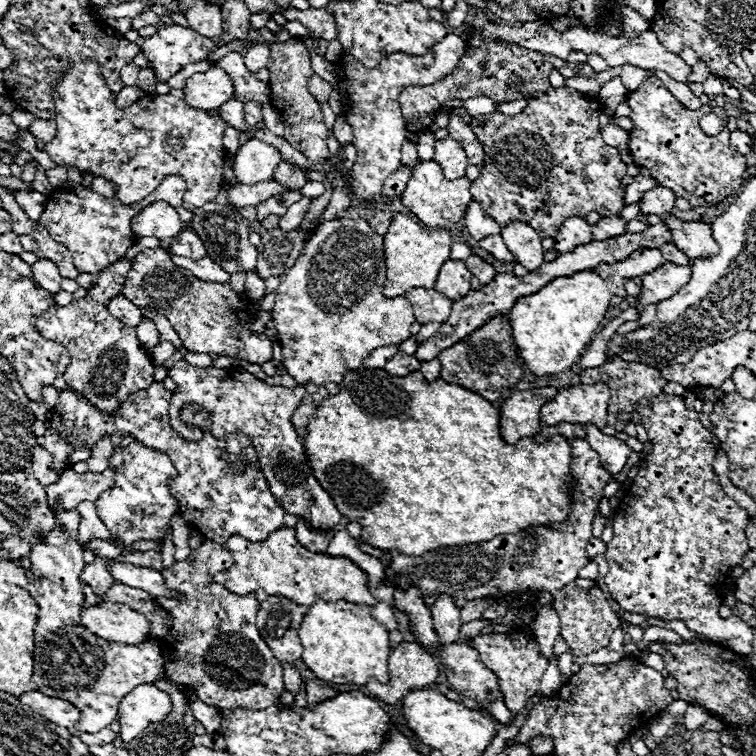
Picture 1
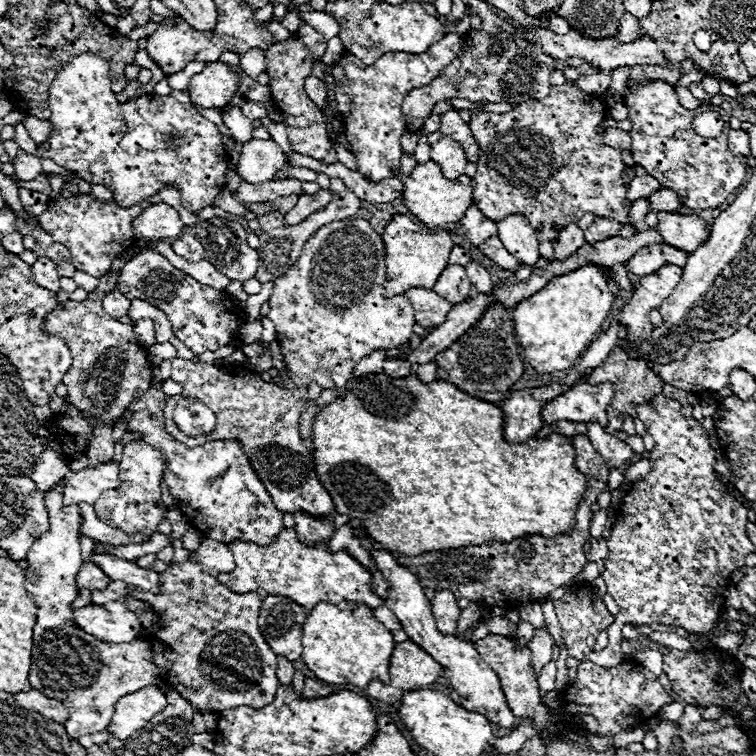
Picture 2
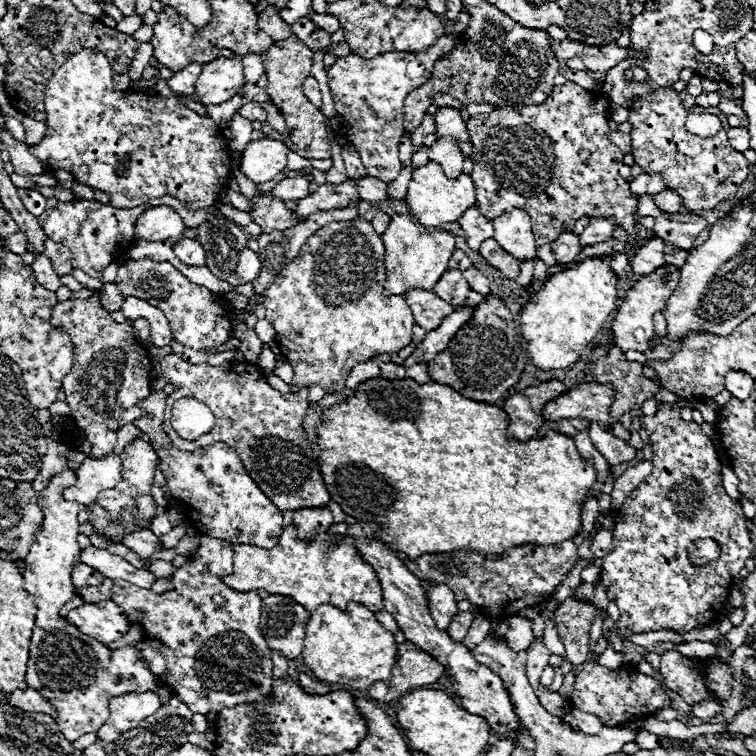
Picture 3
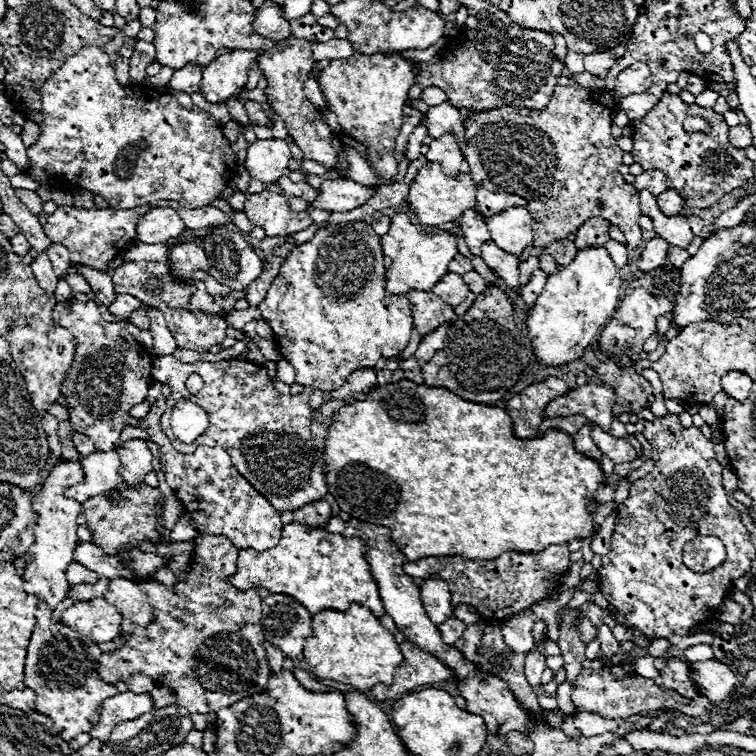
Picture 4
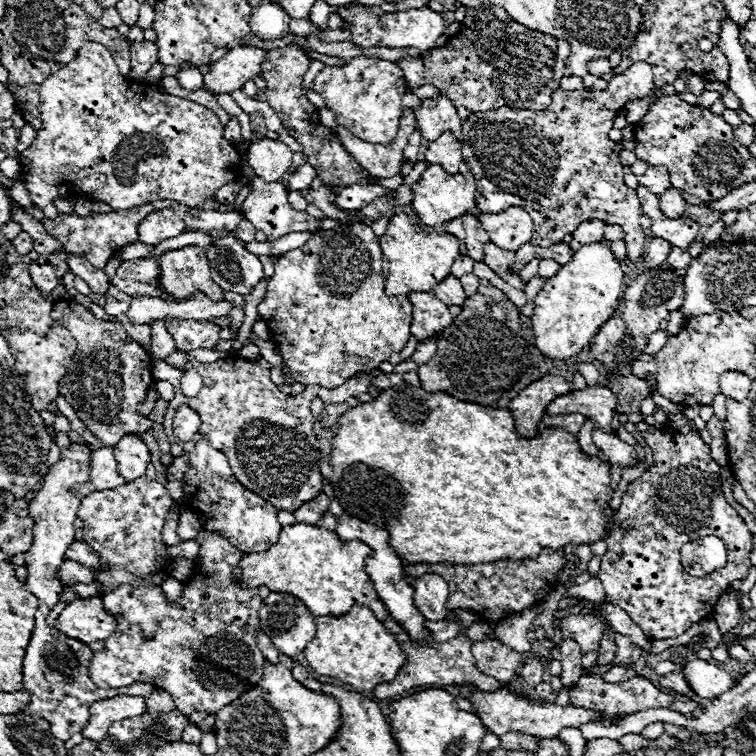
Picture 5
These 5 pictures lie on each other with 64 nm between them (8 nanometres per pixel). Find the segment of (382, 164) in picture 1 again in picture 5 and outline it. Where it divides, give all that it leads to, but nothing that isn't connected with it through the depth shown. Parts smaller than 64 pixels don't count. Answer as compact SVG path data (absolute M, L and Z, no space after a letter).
M356 56L344 60L344 66L326 66L316 76L314 90L324 98L326 108L336 114L336 122L356 138L370 144L390 144L400 126L406 84L402 68L396 62Z

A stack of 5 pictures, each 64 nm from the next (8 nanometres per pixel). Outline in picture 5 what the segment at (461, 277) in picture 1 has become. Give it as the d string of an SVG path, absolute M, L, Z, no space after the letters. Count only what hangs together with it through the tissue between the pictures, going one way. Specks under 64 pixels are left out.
M448 276L448 278L444 278L444 282L440 282L440 284L436 284L434 288L432 288L432 294L436 294L436 298L440 298L444 304L448 304L448 306L452 306L452 304L458 304L458 306L462 306L464 302L466 302L466 292L464 292L464 288L462 288L462 282L460 282L460 278L456 278L456 276Z

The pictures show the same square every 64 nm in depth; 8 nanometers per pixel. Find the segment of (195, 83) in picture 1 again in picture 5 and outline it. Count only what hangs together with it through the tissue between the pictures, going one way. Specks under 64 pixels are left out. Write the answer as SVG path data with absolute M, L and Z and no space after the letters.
M240 46L228 50L226 56L212 62L204 74L204 90L210 94L230 94L240 90L248 80L262 74L262 62L266 52L252 46Z

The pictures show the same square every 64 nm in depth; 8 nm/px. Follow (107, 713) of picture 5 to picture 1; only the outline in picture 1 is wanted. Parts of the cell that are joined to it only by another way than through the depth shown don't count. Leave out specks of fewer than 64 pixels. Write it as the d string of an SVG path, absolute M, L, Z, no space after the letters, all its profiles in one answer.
M140 684L128 692L118 706L118 720L122 724L120 736L124 742L132 742L140 736L148 724L164 720L172 710L172 700L166 692L154 684Z

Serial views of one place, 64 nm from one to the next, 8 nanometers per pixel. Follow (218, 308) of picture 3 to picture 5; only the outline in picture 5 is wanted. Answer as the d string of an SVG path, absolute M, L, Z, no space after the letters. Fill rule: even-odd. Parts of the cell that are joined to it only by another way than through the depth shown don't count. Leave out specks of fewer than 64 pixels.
M154 258L124 260L114 274L114 286L132 298L152 296L168 300L168 294L160 288L160 264ZM166 318L166 328L172 334L176 348L184 352L198 348L212 348L220 342L220 326L216 326L210 320Z

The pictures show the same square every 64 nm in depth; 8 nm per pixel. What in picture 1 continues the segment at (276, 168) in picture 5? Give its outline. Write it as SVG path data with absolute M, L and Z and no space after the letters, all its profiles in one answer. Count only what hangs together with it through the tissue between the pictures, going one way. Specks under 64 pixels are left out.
M252 138L234 154L236 180L246 186L270 180L280 160L282 156L274 146L264 144L258 138Z

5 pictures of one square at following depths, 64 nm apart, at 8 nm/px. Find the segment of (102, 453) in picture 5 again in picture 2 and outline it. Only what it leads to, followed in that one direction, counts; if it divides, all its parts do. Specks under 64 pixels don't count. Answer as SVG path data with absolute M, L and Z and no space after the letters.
M106 462L100 468L86 468L82 472L68 470L62 478L62 494L64 504L94 504L104 490L112 490L120 484L118 480L118 462Z

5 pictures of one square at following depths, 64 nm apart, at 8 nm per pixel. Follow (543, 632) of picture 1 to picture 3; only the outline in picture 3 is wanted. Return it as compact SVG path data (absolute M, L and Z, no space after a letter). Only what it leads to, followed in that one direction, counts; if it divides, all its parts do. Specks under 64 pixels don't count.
M542 636L534 638L534 642L528 648L528 660L526 660L526 672L528 672L530 684L534 688L540 688L538 680L540 680L540 674L542 674L544 666L548 664L548 658L550 658L550 650L544 646Z

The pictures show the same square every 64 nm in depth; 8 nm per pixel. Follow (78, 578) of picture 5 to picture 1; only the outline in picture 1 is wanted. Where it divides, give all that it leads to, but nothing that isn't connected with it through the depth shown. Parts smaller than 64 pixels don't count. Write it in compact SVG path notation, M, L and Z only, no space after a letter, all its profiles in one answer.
M96 558L92 564L86 564L80 580L90 584L98 596L104 596L112 584L116 584L112 574L108 574L108 566L104 566L104 558Z

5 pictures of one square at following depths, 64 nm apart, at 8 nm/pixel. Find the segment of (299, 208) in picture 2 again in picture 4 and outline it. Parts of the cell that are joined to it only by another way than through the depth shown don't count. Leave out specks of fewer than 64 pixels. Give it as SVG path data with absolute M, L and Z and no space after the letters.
M324 180L320 186L320 194L314 202L308 202L308 208L320 208L328 212L348 212L352 208L362 206L374 192L354 180Z

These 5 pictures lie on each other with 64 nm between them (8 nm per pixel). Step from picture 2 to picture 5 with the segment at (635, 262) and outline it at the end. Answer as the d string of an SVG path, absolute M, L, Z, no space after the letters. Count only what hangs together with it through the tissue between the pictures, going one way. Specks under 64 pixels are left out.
M652 238L646 244L644 256L642 256L642 264L646 268L656 268L656 266L660 266L666 260L666 256L670 254L670 250L672 250L670 242L664 242L662 238Z

